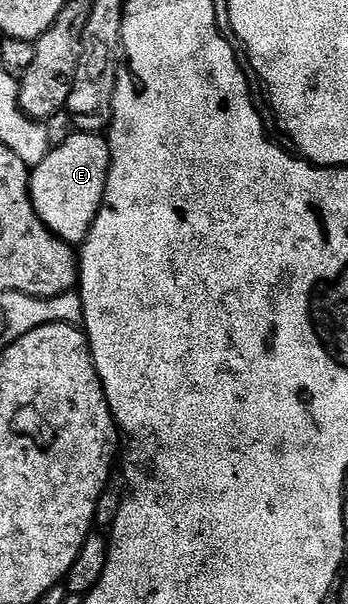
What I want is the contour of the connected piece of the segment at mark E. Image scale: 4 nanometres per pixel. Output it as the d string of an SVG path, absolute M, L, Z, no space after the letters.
M74 132L67 141L52 147L49 155L32 167L29 195L39 220L52 234L70 244L85 241L103 204L109 175L109 140L101 134Z

